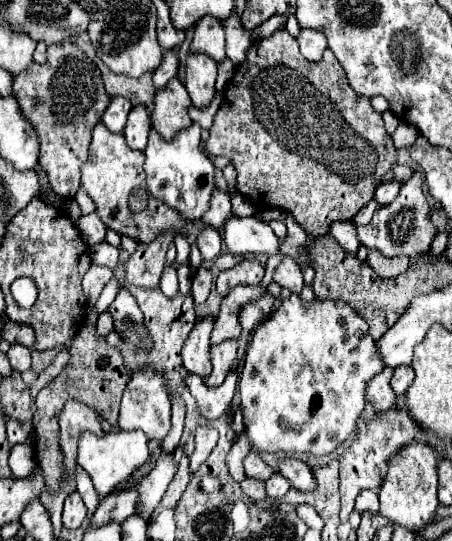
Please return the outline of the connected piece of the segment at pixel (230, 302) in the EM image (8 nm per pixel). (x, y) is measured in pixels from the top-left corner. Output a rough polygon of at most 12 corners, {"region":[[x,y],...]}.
{"region":[[238,286],[222,298],[212,344],[242,336],[238,312],[264,288]]}

